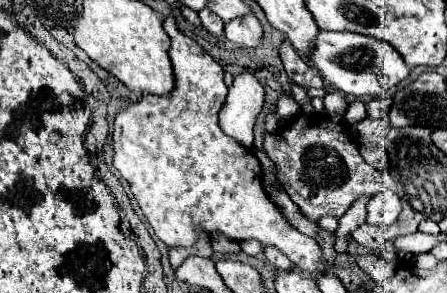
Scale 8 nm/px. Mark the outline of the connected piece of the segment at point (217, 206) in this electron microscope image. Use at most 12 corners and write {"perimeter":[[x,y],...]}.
{"perimeter":[[171,38],[175,88],[115,116],[113,166],[169,248],[199,230],[323,274],[259,160],[219,128],[221,68]]}

